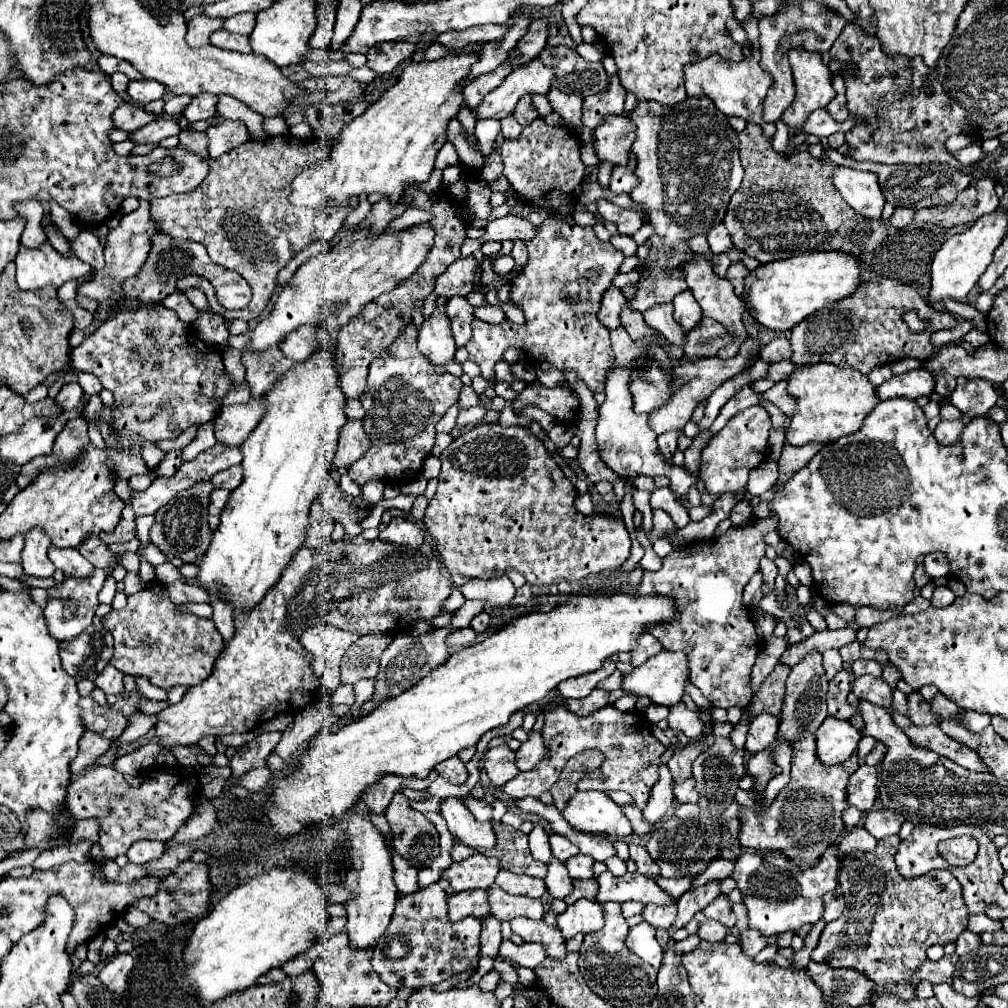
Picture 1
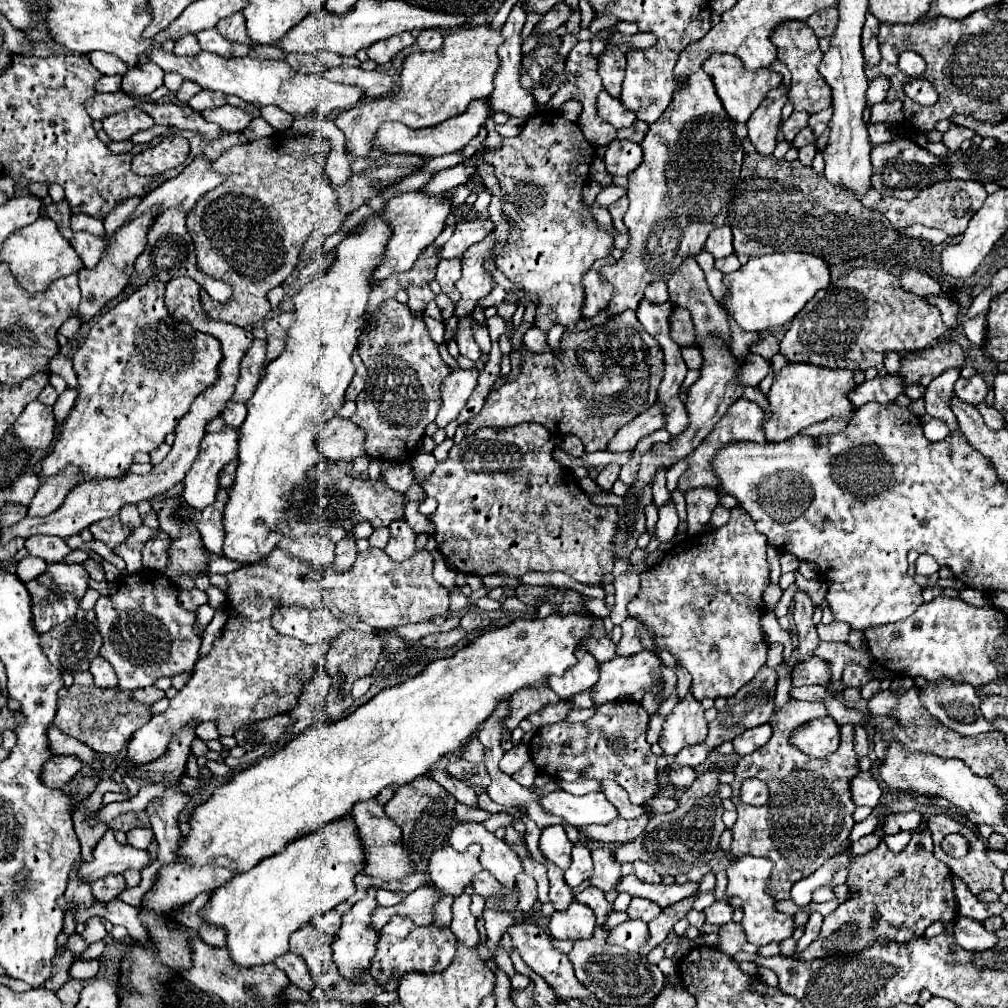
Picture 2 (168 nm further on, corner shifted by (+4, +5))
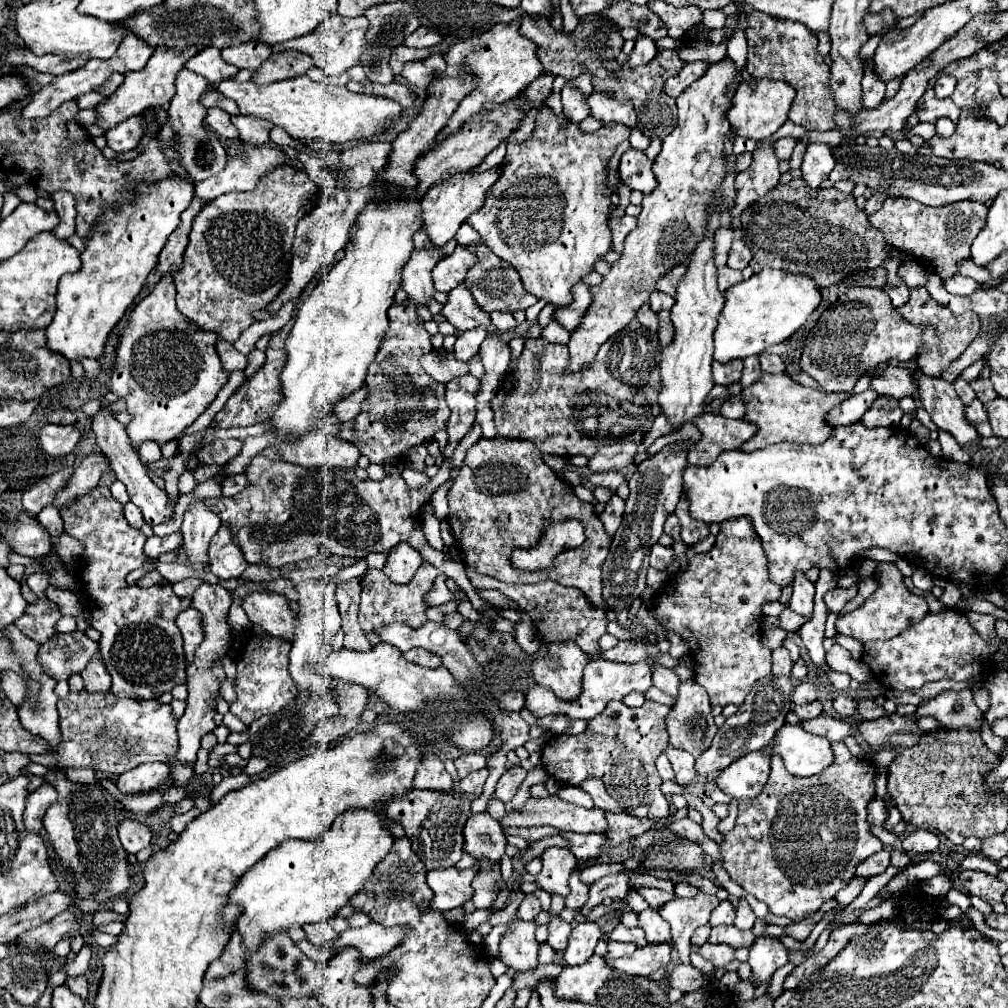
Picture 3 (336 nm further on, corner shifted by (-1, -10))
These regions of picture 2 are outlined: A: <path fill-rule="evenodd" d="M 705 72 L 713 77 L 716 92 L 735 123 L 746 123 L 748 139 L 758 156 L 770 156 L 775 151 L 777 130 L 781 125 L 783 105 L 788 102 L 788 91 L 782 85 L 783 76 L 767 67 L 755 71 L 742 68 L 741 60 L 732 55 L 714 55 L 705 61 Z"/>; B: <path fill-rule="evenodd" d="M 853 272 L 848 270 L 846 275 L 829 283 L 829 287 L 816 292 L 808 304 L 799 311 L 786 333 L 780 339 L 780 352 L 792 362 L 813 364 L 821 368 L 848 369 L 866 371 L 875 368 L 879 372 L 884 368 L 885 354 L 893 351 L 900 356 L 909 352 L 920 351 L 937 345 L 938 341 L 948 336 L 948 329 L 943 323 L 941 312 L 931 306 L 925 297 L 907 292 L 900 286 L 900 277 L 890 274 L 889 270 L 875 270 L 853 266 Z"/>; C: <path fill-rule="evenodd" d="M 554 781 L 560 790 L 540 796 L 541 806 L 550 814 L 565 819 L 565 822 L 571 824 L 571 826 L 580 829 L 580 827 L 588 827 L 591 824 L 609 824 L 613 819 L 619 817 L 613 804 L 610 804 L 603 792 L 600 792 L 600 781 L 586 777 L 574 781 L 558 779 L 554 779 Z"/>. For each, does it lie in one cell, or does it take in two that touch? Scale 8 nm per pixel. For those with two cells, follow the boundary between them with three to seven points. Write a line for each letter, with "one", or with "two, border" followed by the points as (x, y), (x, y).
A: two, border (781, 85), (774, 87), (767, 93), (745, 122)
B: one
C: two, border (560, 789), (575, 795), (594, 791), (599, 792)

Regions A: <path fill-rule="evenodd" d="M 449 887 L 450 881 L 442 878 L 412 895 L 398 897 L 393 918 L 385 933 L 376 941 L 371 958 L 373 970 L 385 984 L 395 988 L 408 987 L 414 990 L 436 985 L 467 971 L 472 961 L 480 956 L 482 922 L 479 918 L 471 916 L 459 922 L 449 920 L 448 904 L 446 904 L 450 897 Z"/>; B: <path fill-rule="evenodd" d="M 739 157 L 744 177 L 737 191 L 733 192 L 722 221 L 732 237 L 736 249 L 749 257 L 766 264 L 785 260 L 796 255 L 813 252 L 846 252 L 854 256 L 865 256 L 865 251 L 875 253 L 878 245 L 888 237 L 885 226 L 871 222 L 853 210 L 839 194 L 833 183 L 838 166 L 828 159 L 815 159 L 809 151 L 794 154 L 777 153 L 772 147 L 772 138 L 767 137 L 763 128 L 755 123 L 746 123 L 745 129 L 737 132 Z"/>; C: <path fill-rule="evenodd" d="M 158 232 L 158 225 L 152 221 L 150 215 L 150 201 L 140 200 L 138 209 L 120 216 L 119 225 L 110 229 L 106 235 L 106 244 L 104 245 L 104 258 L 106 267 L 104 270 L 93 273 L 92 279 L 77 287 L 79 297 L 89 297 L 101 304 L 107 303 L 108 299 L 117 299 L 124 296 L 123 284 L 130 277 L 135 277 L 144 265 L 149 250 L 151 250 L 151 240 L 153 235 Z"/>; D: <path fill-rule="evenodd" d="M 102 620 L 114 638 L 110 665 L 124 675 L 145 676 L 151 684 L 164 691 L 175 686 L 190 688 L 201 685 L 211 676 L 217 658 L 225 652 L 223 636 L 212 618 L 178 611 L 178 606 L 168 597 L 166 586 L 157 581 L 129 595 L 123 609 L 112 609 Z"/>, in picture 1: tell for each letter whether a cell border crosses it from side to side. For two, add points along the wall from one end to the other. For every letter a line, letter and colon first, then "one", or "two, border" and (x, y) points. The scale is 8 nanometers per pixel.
A: one
B: one
C: one
D: one

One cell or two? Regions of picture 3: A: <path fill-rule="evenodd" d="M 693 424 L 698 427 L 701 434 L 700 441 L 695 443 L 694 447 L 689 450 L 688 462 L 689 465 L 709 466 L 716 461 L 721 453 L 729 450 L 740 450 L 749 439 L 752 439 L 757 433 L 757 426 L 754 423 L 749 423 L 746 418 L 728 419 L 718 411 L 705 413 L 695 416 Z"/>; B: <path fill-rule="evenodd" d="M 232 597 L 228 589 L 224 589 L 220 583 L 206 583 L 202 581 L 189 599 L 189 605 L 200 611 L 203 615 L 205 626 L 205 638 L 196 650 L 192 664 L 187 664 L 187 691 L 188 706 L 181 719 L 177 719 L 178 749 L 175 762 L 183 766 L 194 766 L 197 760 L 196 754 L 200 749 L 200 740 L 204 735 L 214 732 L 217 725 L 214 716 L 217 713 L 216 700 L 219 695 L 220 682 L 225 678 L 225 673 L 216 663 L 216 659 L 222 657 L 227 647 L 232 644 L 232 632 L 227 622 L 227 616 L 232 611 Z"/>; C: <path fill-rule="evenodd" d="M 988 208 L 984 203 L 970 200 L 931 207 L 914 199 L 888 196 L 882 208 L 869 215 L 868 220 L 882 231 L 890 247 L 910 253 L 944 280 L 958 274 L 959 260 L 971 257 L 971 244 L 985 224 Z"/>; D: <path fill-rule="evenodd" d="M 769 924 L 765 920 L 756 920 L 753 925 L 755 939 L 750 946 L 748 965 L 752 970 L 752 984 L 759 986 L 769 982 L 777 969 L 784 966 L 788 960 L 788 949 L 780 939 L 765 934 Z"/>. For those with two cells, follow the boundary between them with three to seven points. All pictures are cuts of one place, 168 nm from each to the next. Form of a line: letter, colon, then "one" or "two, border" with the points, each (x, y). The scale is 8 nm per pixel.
A: one
B: one
C: one
D: one

